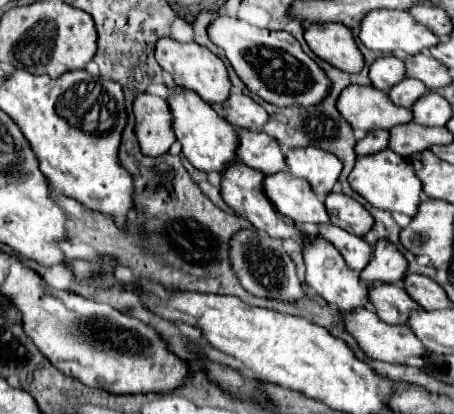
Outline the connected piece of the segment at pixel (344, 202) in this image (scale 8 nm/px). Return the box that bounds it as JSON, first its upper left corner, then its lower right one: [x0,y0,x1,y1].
[324,193,372,237]

